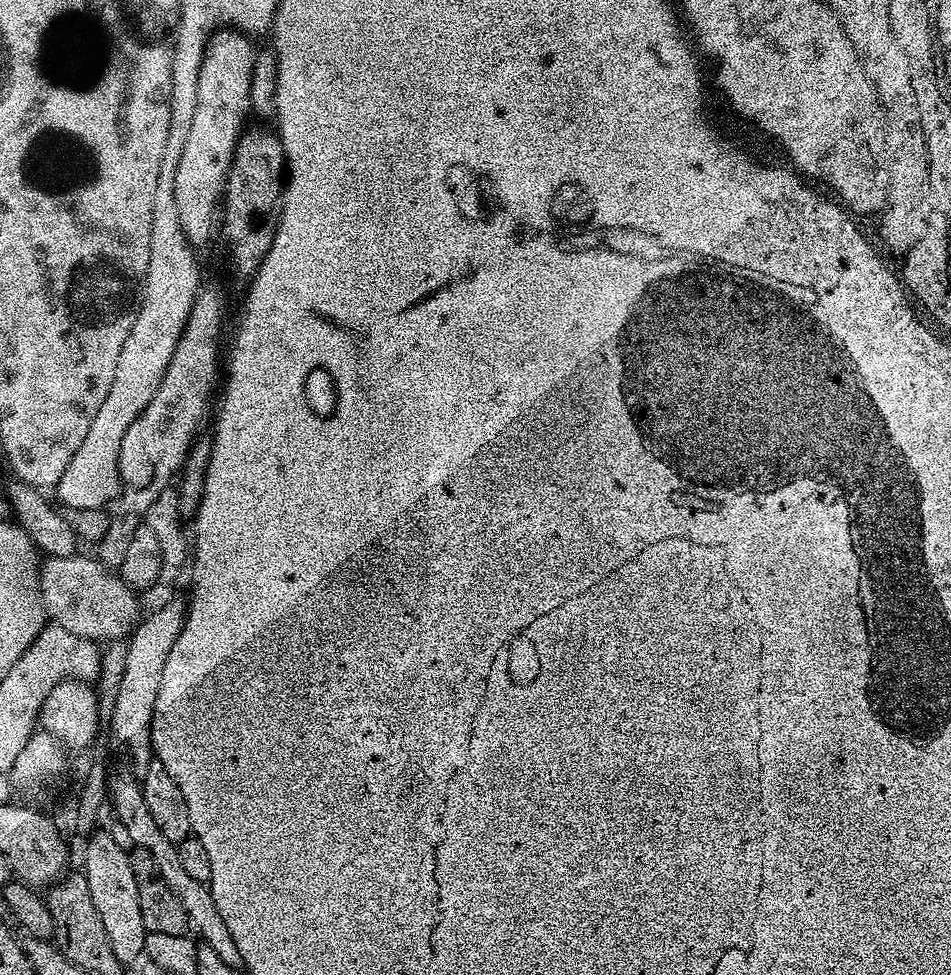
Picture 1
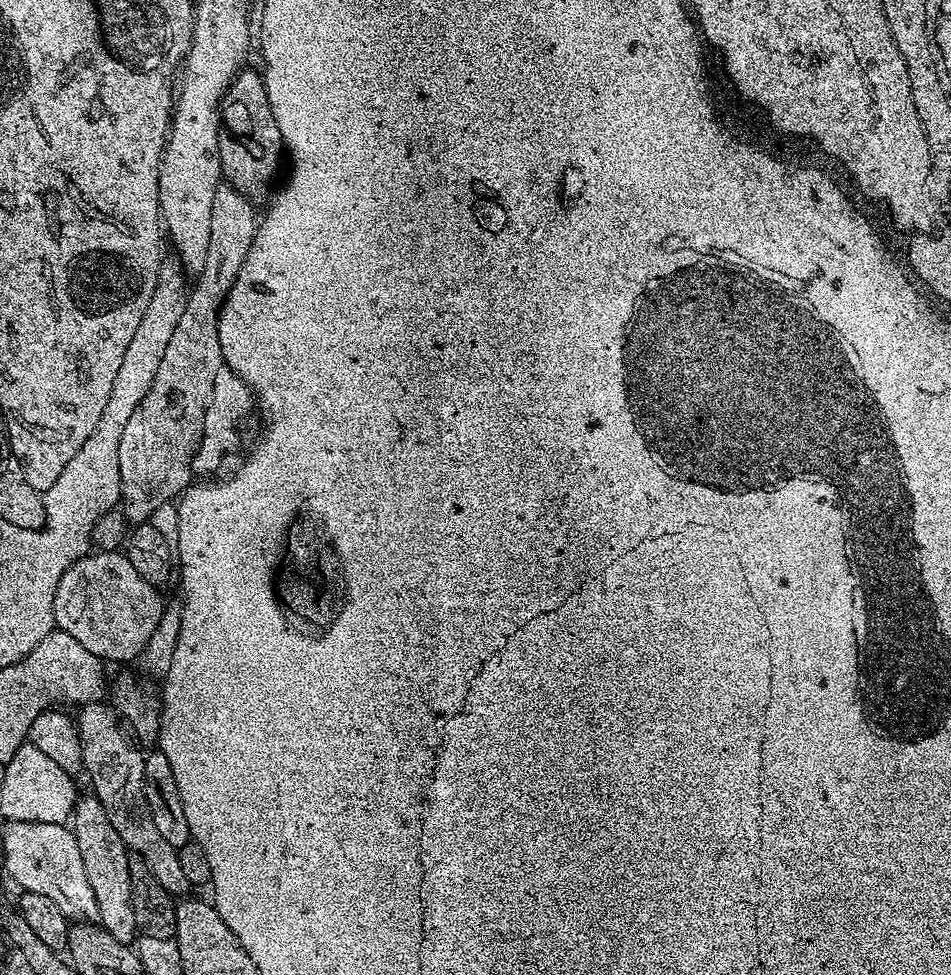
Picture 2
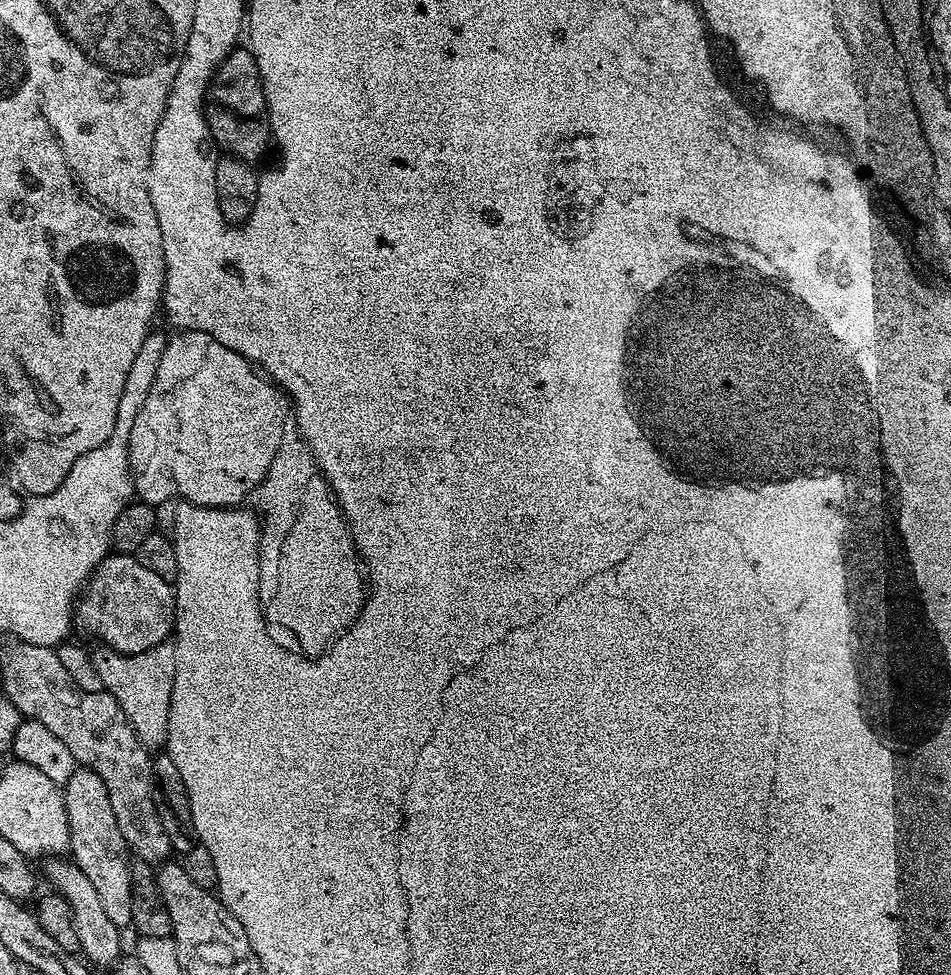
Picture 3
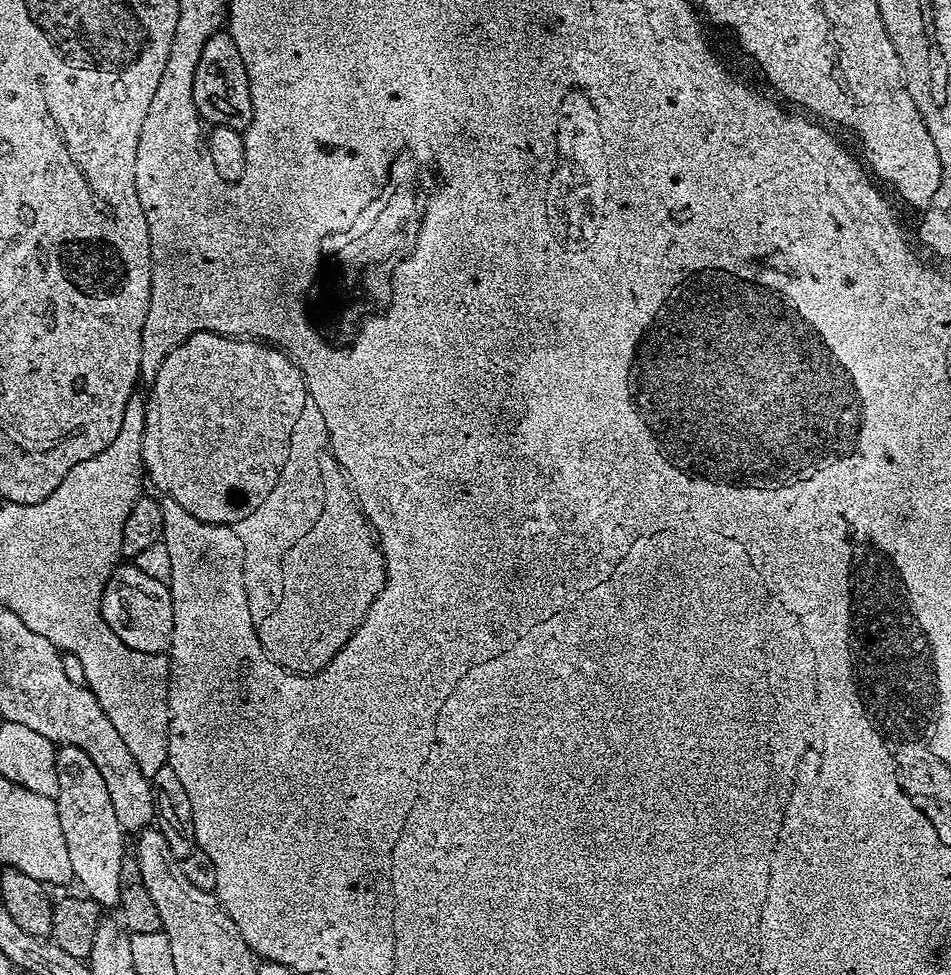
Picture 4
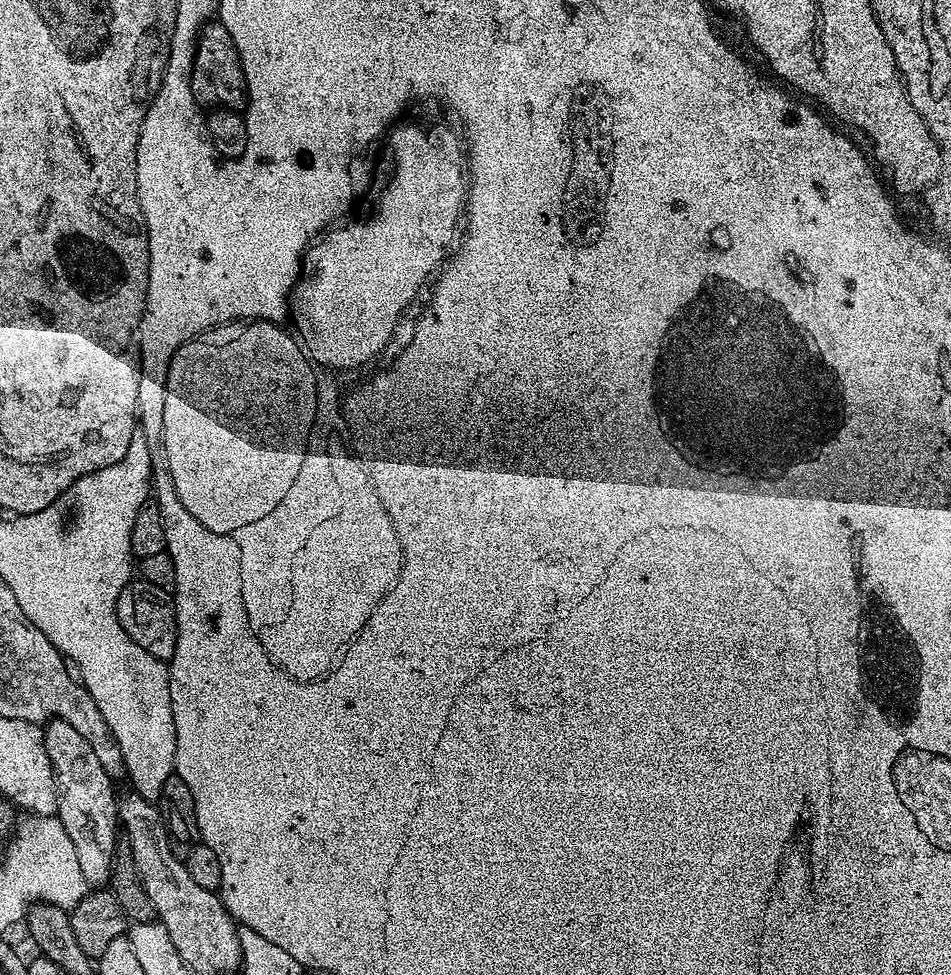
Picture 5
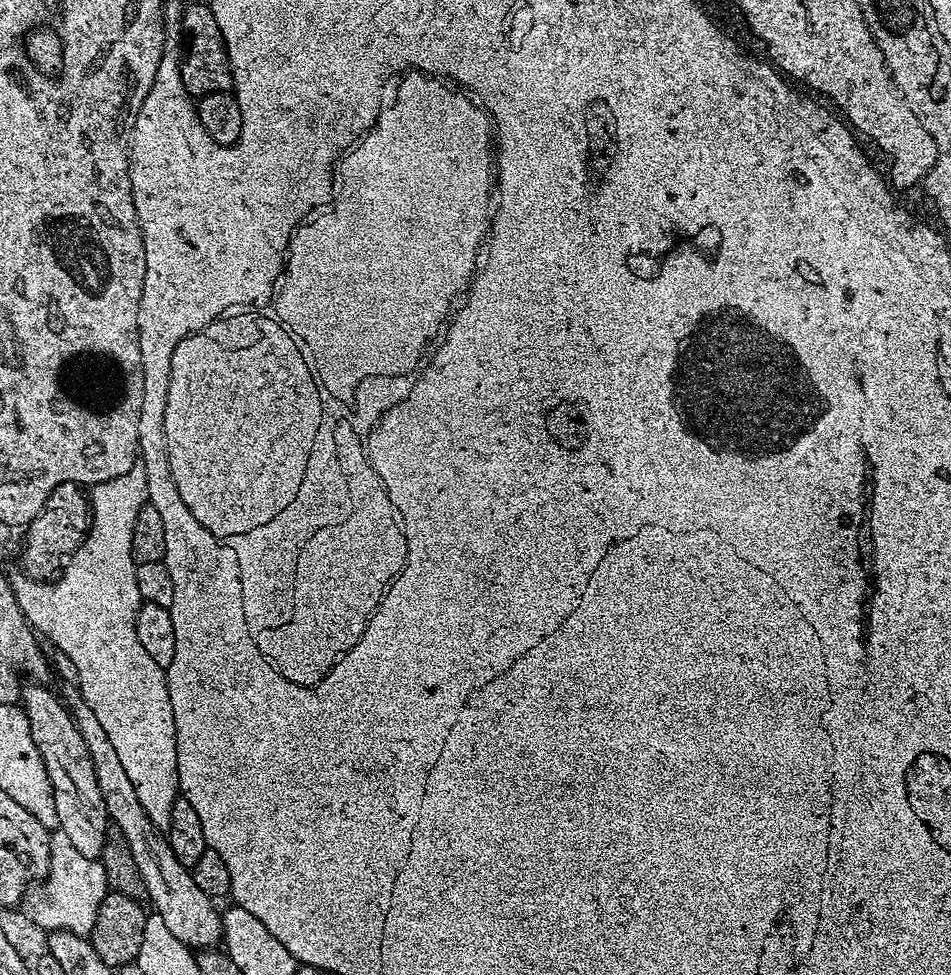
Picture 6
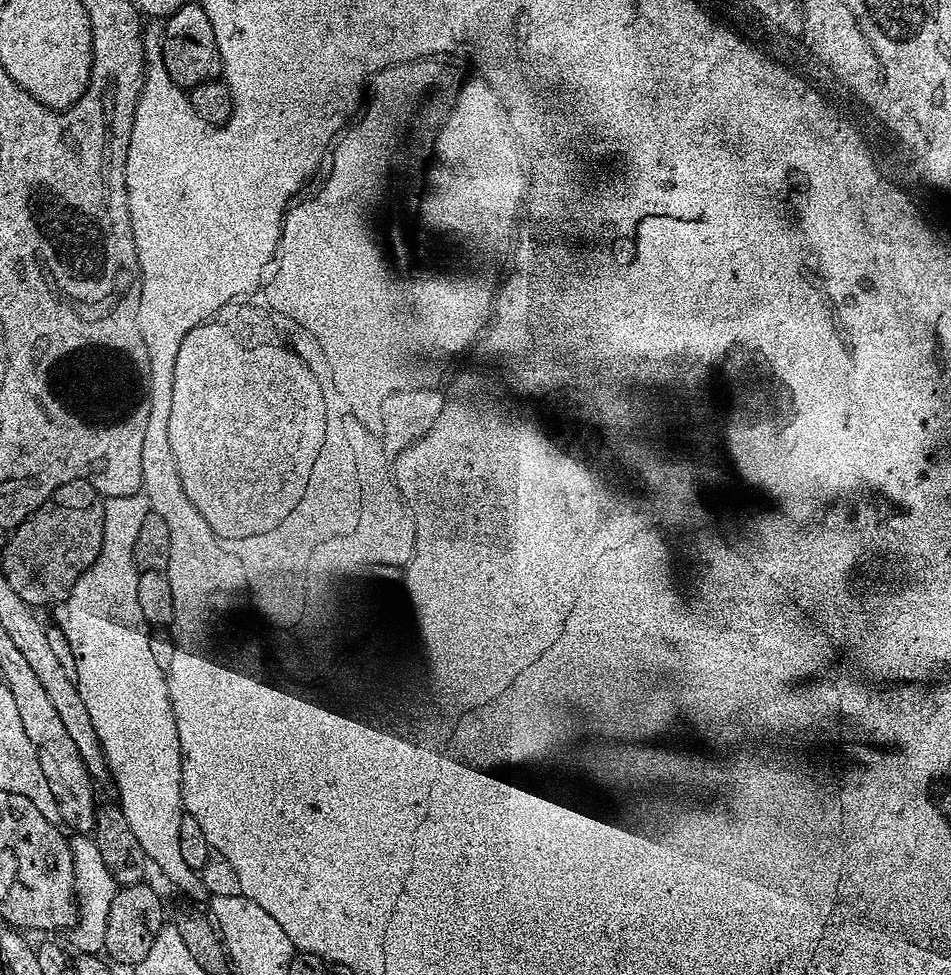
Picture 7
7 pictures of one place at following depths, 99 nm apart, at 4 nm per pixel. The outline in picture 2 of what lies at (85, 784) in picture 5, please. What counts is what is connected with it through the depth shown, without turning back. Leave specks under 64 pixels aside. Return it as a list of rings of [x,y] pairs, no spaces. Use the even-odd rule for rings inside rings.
[[[94,794],[81,795],[76,801],[75,811],[71,815],[70,827],[78,842],[78,851],[82,853],[82,863],[86,866],[86,878],[90,878],[90,890],[98,901],[99,925],[104,927],[118,942],[131,945],[137,939],[134,922],[134,906],[130,890],[129,848],[118,838],[118,830],[110,822],[102,802]]]

